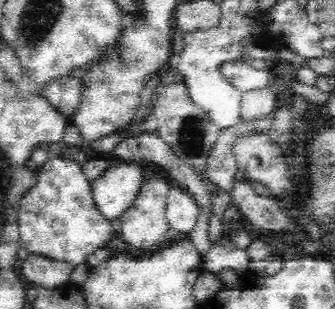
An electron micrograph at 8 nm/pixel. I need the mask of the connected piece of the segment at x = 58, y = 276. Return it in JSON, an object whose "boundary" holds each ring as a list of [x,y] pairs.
{"boundary":[[[29,255],[21,263],[21,273],[29,283],[39,285],[41,289],[61,289],[69,285],[71,271],[75,269],[73,263],[61,263],[61,261],[51,261],[41,255]]]}

